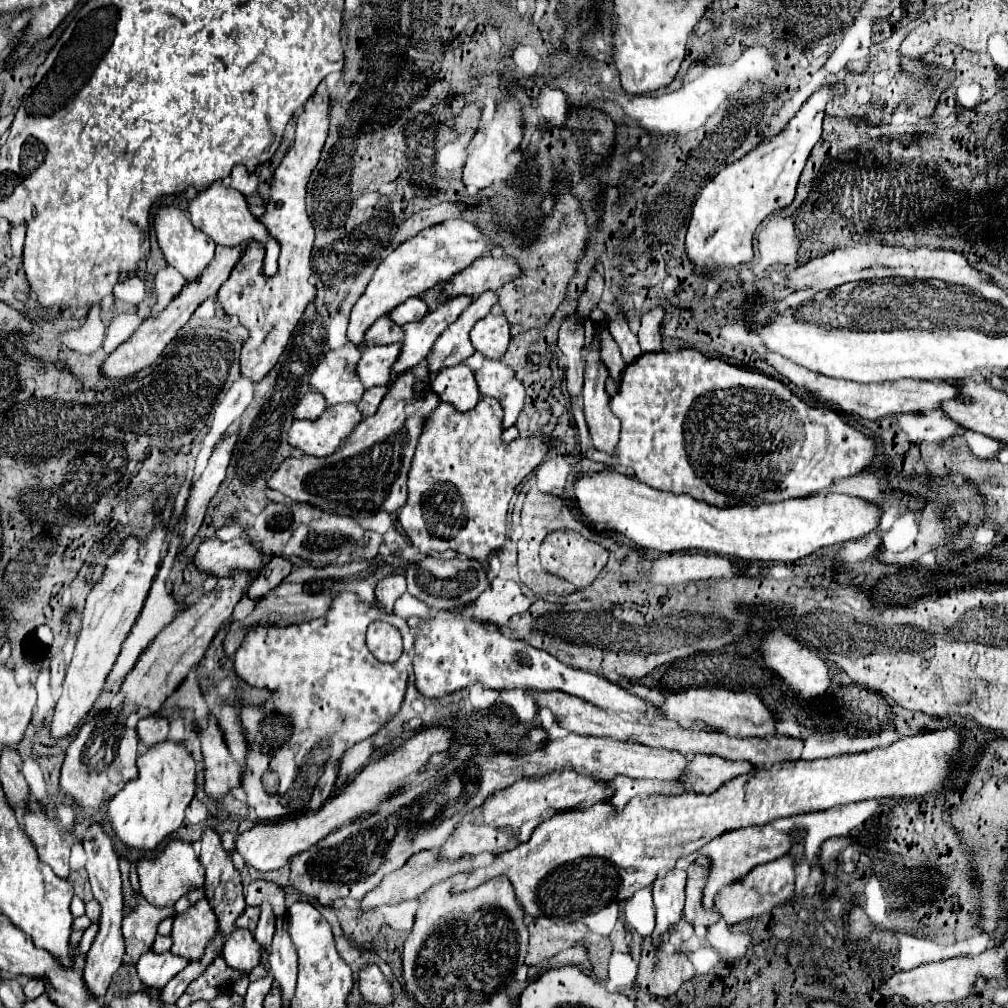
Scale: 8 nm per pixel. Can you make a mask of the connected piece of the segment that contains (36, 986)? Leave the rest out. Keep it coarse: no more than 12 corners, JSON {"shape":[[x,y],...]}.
{"shape":[[29,979],[23,985],[25,999],[37,999],[45,989],[41,979]]}

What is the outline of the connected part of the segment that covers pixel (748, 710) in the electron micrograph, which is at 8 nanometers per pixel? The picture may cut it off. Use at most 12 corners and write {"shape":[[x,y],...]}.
{"shape":[[691,687],[651,703],[687,729],[773,737],[755,693]]}

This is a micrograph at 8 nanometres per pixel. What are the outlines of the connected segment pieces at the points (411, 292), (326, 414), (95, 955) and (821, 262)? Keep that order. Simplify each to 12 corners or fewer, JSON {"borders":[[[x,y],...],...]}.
{"borders":[[[449,219],[379,263],[351,309],[349,343],[399,343],[385,317],[497,247]],[[333,405],[321,419],[295,421],[287,443],[305,455],[331,455],[363,415]],[[101,823],[83,849],[99,933],[83,981],[103,999],[125,957],[119,855]],[[855,245],[787,275],[793,289],[847,281],[987,281],[945,249]]]}

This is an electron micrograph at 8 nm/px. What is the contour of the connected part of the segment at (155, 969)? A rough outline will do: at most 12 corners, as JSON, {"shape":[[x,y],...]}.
{"shape":[[149,951],[137,961],[139,979],[163,989],[187,965],[181,955]]}

